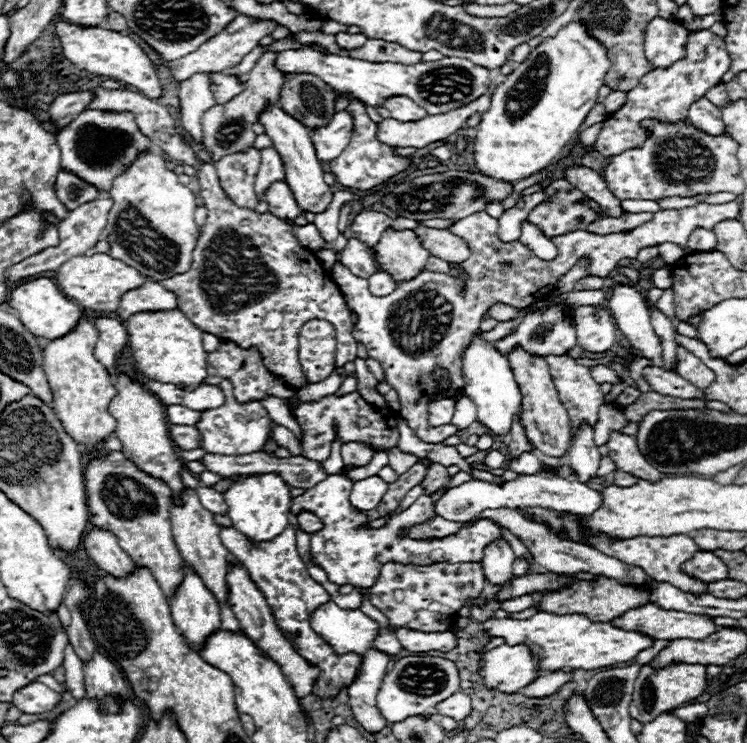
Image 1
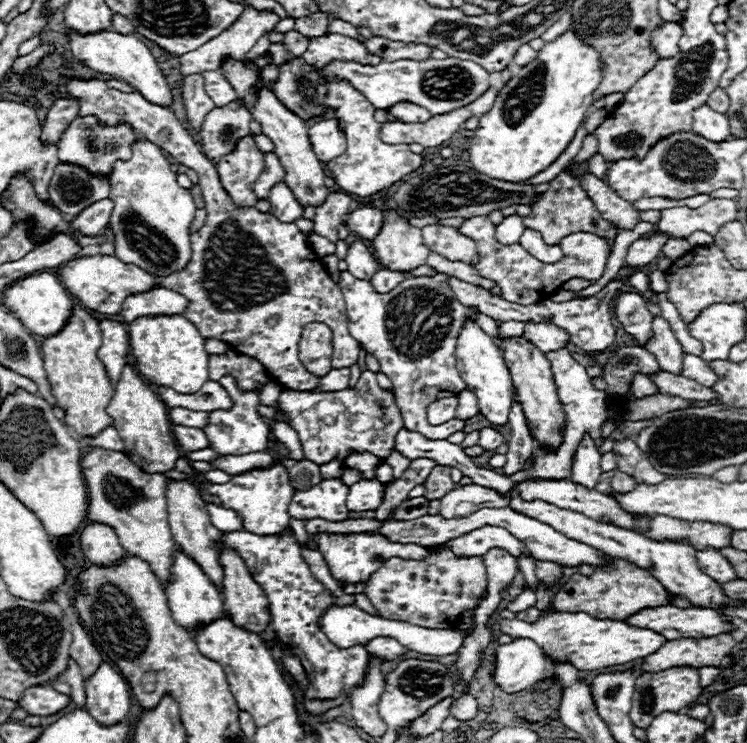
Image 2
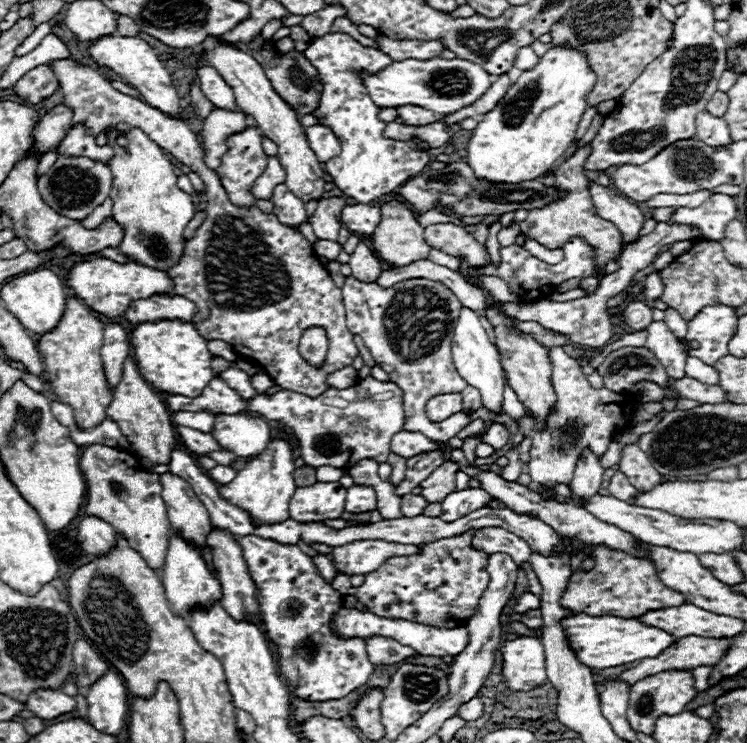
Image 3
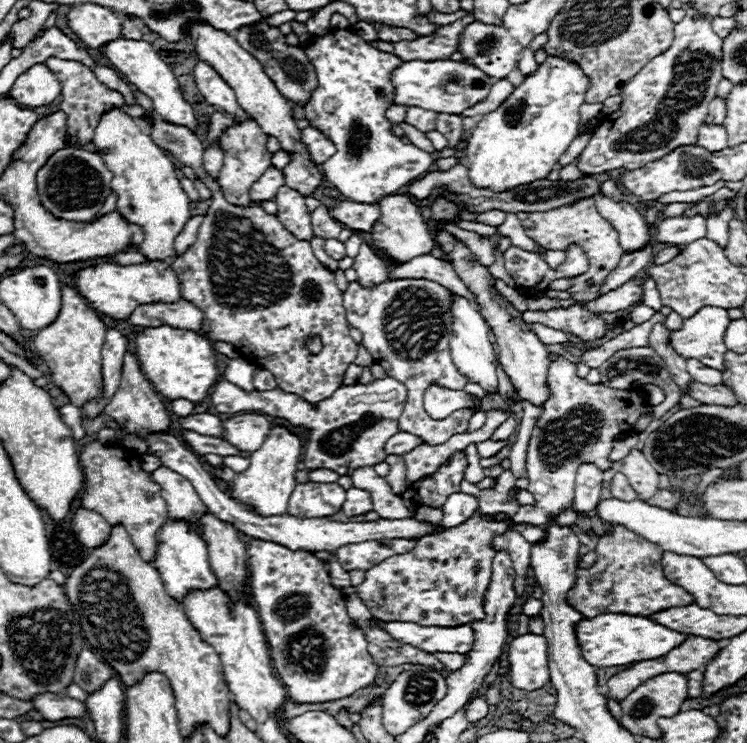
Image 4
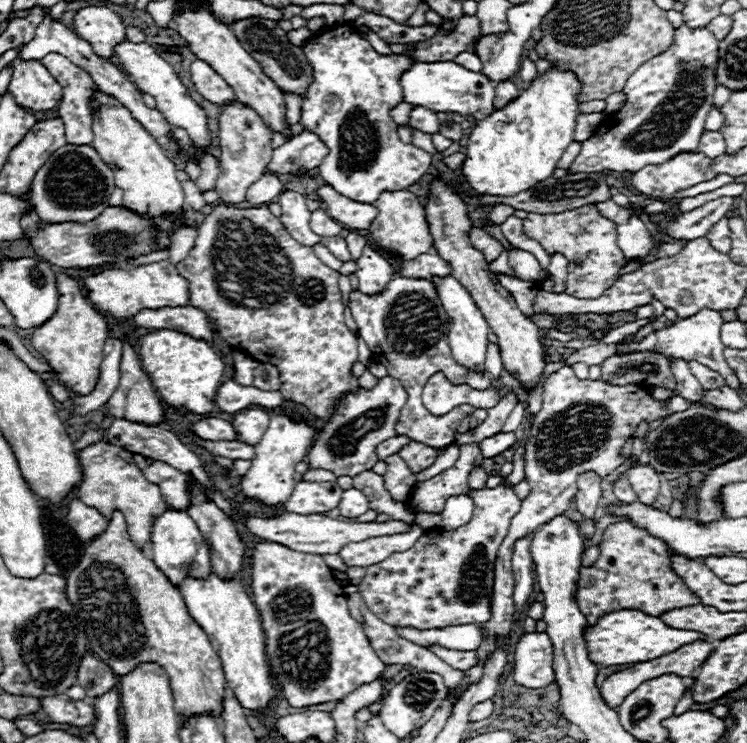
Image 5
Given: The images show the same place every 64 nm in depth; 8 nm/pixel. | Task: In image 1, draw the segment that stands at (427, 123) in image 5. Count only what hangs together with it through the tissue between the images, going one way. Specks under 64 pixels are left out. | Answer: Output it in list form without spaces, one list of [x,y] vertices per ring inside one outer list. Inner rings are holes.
[[[392,96],[392,98],[384,100],[382,106],[388,108],[392,118],[396,118],[400,122],[414,122],[414,120],[420,120],[426,114],[424,108],[420,108],[414,100],[408,100],[404,96]]]

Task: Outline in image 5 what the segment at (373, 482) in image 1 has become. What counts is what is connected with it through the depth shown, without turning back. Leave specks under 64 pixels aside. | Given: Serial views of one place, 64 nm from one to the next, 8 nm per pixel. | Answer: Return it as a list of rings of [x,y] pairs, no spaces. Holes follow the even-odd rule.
[[[350,488],[350,490],[346,490],[346,492],[342,494],[342,500],[340,500],[340,504],[338,504],[338,510],[340,510],[340,514],[346,516],[346,518],[358,518],[360,514],[364,514],[364,512],[370,510],[368,498],[366,498],[360,490]]]

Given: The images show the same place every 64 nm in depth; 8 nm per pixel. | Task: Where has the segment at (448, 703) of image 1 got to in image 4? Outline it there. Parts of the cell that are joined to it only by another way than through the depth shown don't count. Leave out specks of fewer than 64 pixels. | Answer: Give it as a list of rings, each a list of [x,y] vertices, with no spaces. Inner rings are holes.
[[[474,698],[468,706],[466,706],[466,720],[468,722],[478,722],[488,714],[488,702],[484,698]]]

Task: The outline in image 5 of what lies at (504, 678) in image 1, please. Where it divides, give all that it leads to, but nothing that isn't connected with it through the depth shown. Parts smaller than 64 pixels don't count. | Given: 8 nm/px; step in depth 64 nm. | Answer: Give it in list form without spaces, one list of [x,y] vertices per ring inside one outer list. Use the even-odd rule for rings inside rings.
[[[528,632],[514,646],[514,680],[526,688],[544,688],[554,682],[552,642],[546,632]]]

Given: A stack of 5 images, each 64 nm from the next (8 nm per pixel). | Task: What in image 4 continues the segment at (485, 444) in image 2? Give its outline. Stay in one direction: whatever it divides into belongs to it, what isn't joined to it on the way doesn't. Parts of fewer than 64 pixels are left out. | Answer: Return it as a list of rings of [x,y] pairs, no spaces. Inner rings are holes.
[[[510,416],[506,422],[502,422],[494,432],[492,432],[492,436],[490,436],[490,440],[508,440],[512,434],[514,434],[514,428],[516,428],[516,420],[514,420],[514,416]]]

